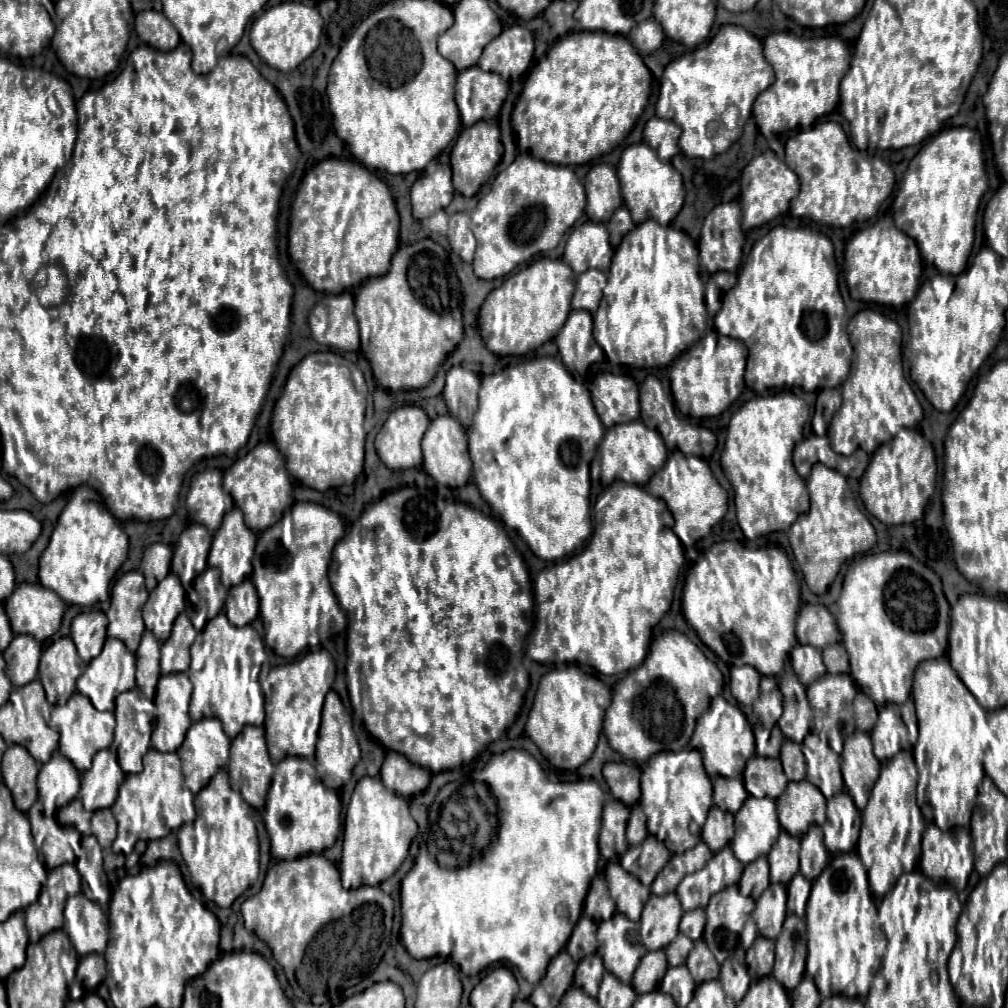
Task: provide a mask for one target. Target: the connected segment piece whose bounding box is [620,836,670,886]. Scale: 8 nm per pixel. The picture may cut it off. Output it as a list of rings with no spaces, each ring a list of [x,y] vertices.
[[[648,836],[640,846],[632,846],[624,852],[620,858],[620,864],[626,872],[634,874],[644,886],[650,886],[660,868],[670,860],[668,848],[656,840],[654,836]]]

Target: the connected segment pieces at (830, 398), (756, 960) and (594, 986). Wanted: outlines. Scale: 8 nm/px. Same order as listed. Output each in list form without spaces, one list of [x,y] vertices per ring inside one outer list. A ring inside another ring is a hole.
[[[837,388],[822,389],[818,392],[811,426],[815,434],[825,435],[828,425],[842,404],[842,396]]]
[[[758,936],[756,942],[747,950],[745,962],[752,980],[768,976],[774,964],[774,942],[764,936]]]
[[[598,954],[586,956],[578,964],[578,970],[576,970],[576,976],[574,976],[574,986],[582,988],[588,996],[596,998],[602,976],[604,976],[604,964],[602,964],[600,956]]]

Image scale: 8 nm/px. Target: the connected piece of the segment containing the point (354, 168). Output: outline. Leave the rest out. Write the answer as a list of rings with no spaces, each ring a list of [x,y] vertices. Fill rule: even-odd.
[[[328,158],[328,160],[318,162],[312,170],[308,170],[298,186],[298,192],[296,192],[296,198],[292,204],[288,252],[290,252],[292,262],[304,276],[304,280],[316,292],[340,294],[344,290],[358,287],[372,276],[382,276],[384,272],[388,272],[392,254],[398,248],[398,226],[400,226],[400,220],[398,220],[396,204],[390,194],[390,188],[383,180],[374,176],[372,171],[358,162]]]

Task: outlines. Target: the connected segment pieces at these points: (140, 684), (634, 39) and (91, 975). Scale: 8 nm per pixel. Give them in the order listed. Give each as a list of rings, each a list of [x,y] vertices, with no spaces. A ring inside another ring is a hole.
[[[144,632],[140,648],[136,650],[136,688],[138,692],[154,700],[156,682],[160,678],[160,642],[152,636],[152,632]]]
[[[644,20],[640,24],[636,24],[636,28],[632,28],[632,32],[628,34],[628,40],[636,46],[636,50],[646,56],[654,50],[658,50],[664,42],[664,32],[660,28],[660,24],[656,24],[656,20]]]
[[[88,954],[80,960],[72,986],[70,986],[70,998],[80,1000],[82,996],[88,996],[94,992],[94,988],[104,980],[106,976],[106,962],[102,954]]]

